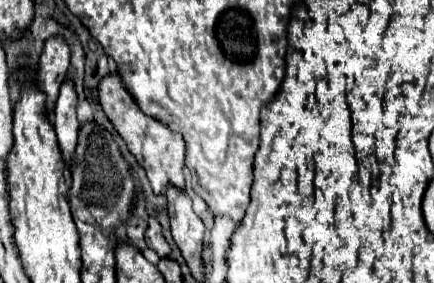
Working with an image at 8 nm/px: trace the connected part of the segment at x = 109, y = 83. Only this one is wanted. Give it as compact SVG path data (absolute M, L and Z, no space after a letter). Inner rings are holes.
M120 72L108 74L102 78L98 86L98 100L106 112L106 116L112 120L114 128L120 132L124 142L128 144L128 150L136 156L138 164L144 166L148 180L152 184L154 194L162 194L166 184L174 184L178 188L184 186L184 140L178 136L178 132L166 128L160 120L154 120L152 116L146 116L134 98L130 98L130 92L122 84Z

